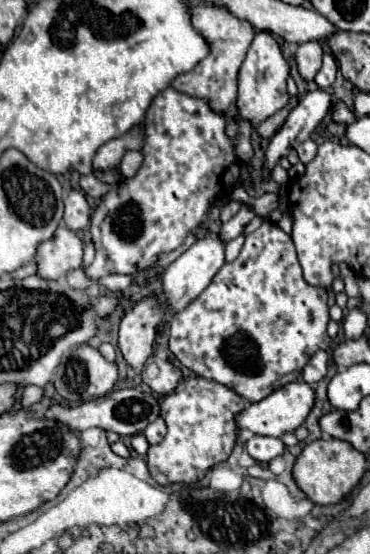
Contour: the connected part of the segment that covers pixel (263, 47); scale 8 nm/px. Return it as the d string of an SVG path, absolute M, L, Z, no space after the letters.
M268 31L256 33L248 55L238 71L238 117L252 123L252 127L258 127L264 119L280 111L288 105L290 97L286 91L286 79L290 77L290 67L282 57L282 51L276 43L276 39Z

